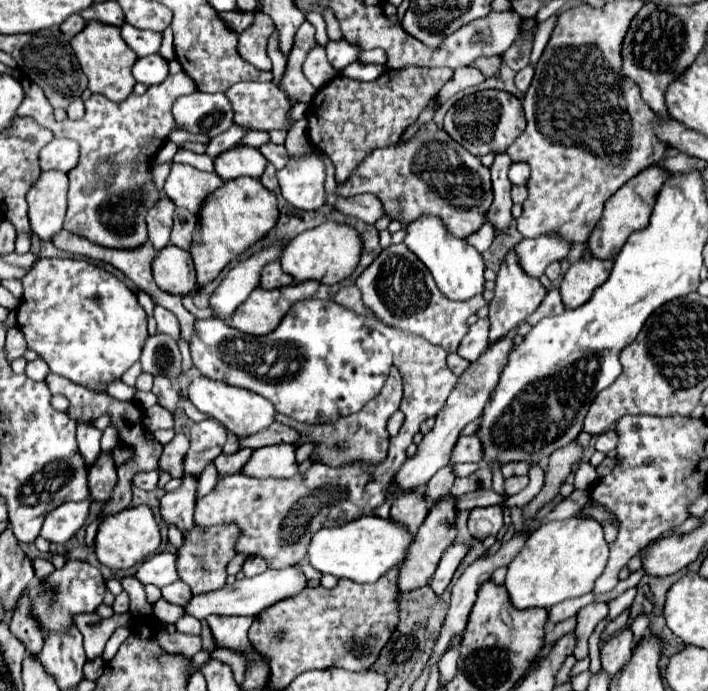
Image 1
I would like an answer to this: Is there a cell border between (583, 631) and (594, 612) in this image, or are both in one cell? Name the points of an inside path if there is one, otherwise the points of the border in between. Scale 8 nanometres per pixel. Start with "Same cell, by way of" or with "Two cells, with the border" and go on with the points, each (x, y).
Same cell, by way of (590, 622)

